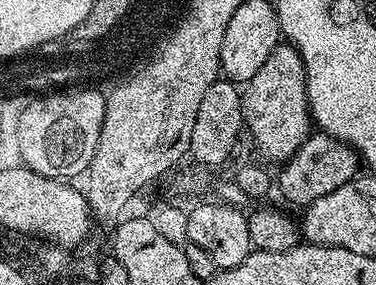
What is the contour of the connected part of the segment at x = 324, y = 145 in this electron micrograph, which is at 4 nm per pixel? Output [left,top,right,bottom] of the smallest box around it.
[275,131,359,207]

